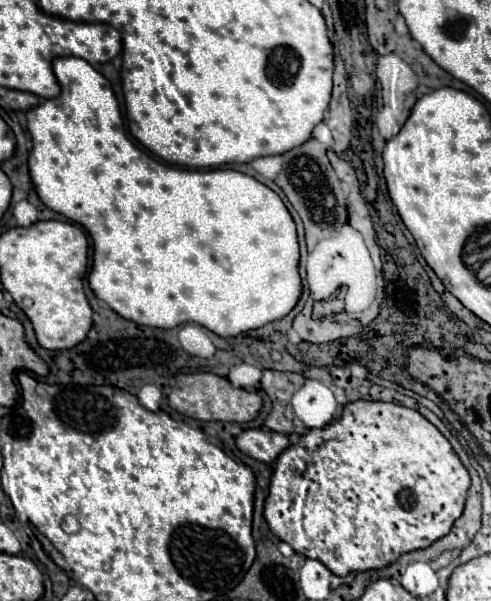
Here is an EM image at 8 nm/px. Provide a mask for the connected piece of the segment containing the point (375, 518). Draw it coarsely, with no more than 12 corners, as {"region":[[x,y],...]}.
{"region":[[419,411],[287,447],[269,529],[335,575],[425,549],[469,473]]}

